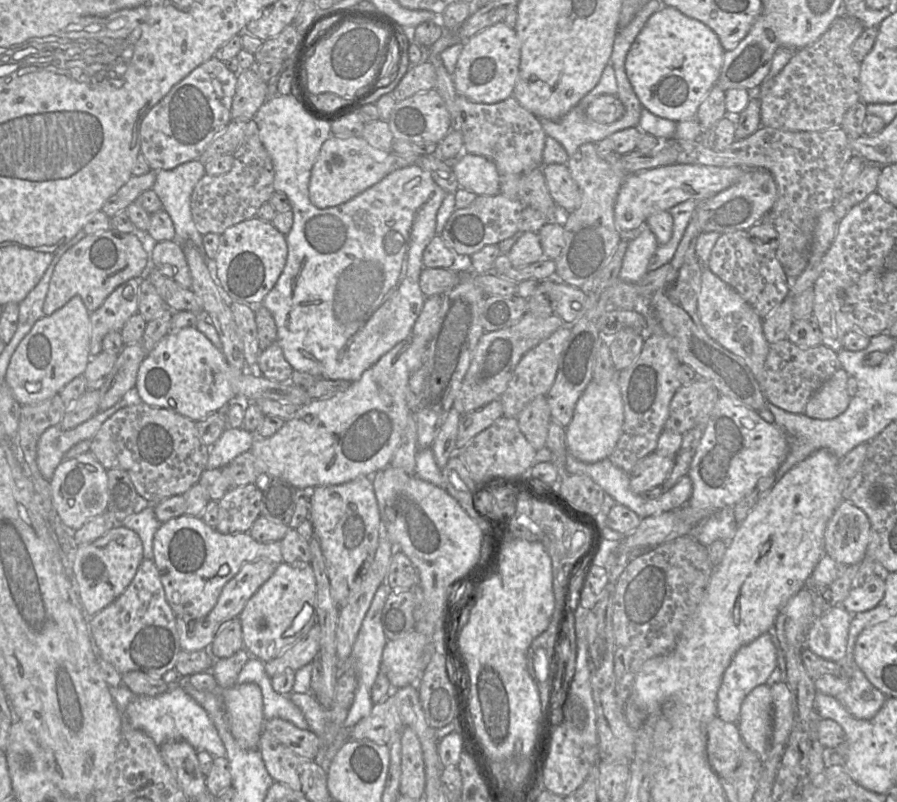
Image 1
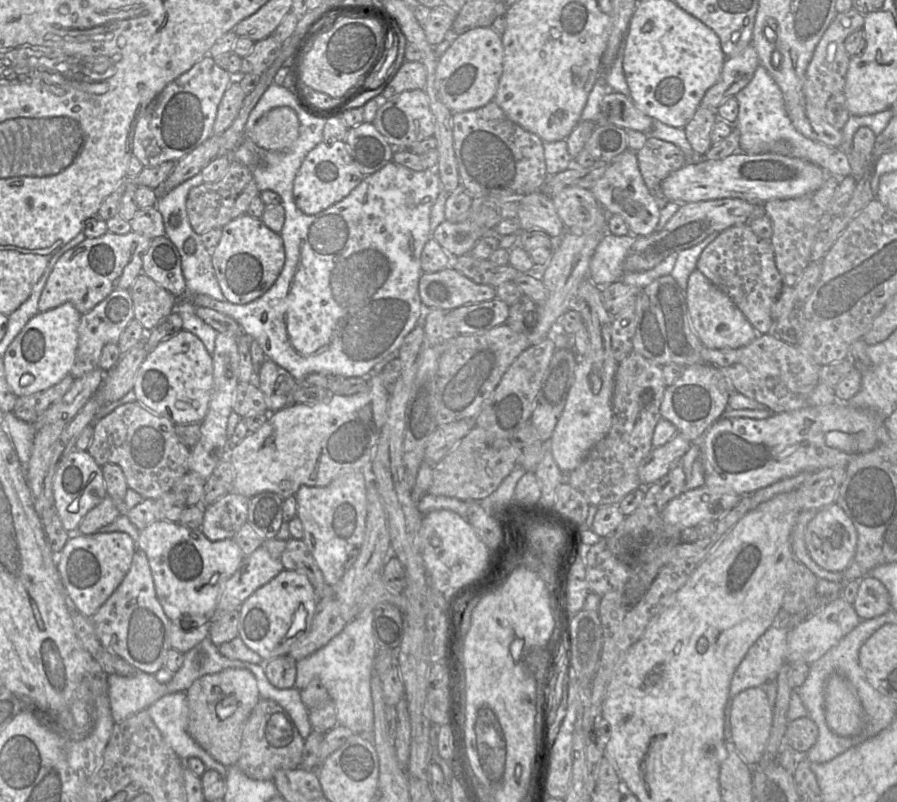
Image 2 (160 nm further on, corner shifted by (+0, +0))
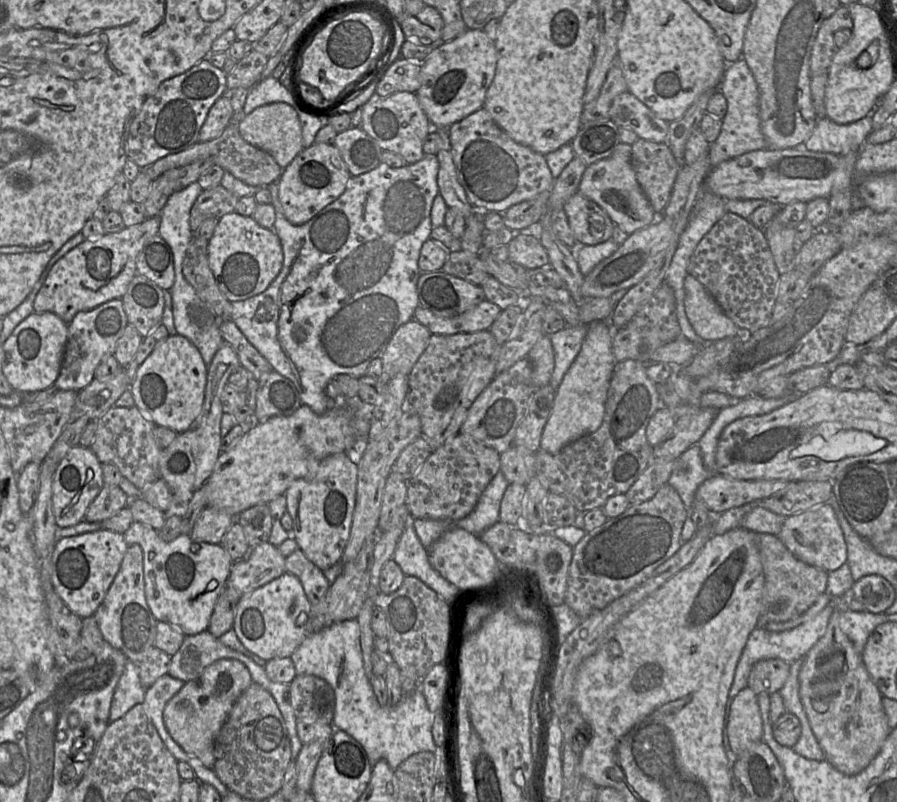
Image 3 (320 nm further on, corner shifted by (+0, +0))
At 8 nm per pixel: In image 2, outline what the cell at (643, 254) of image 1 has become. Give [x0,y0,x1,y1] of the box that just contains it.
[589,233,637,287]

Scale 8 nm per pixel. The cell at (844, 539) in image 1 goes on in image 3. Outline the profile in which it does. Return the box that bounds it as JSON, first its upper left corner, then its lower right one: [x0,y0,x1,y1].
[777,503,847,573]

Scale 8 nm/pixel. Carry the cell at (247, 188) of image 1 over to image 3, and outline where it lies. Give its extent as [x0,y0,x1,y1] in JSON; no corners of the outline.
[190,185,239,233]

